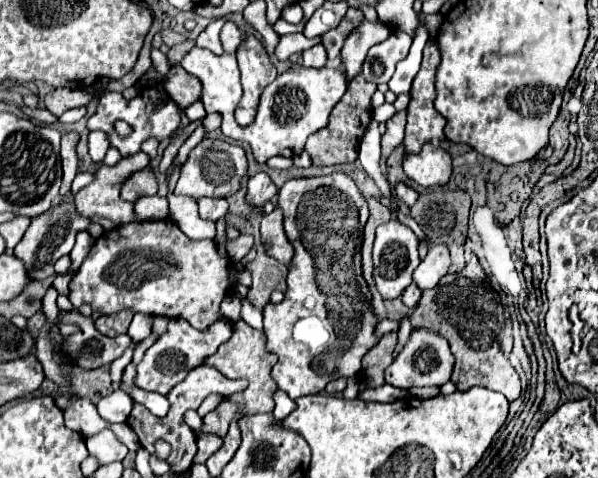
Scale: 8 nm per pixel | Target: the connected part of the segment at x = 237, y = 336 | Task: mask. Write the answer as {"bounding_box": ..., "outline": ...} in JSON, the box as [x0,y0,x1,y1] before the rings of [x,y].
{"bounding_box":[200,320,278,437],"outline":[[[243,320],[235,322],[233,324],[233,336],[219,346],[219,350],[207,358],[205,364],[209,366],[215,366],[223,376],[245,376],[249,380],[249,388],[243,392],[243,394],[237,394],[237,396],[231,396],[227,398],[225,404],[220,404],[215,410],[208,413],[203,417],[203,427],[200,437],[205,433],[216,434],[221,437],[225,437],[231,420],[237,414],[263,414],[263,412],[273,412],[273,394],[277,390],[277,384],[275,380],[271,378],[271,368],[278,362],[278,356],[271,354],[266,350],[266,336],[263,331],[251,328],[249,324],[245,324]]]}

